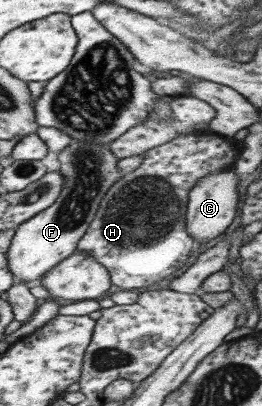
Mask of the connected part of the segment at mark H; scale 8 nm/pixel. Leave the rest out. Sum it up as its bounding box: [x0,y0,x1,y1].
[75,131,242,290]

